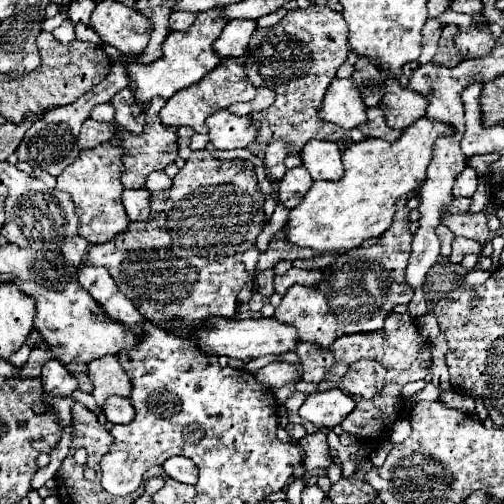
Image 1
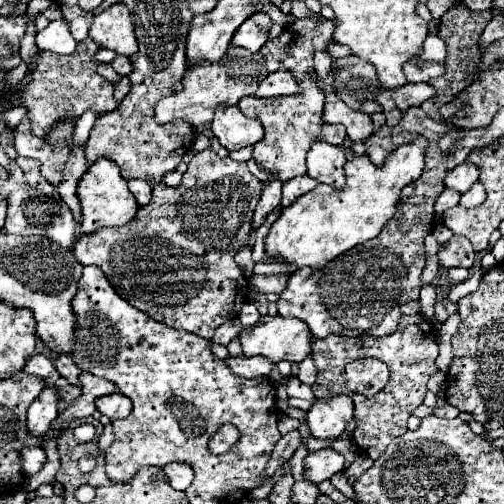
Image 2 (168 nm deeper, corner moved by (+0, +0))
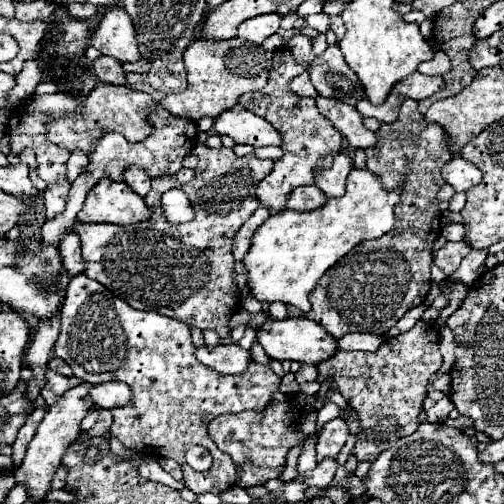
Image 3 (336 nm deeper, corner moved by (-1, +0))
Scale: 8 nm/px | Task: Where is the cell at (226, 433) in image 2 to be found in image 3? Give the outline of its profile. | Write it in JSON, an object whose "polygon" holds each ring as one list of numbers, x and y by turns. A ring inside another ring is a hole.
{"polygon":[[289,397,285,403,271,401,267,407,267,413,251,413,243,411,237,415,219,415,209,423,209,437,215,441,215,445,231,455,231,459,239,465,239,485,241,487,253,487,263,485,265,481,277,477,281,473,281,467,287,459,287,453,291,447,299,445,305,437,297,427,291,423,297,417,297,401,295,397]]}

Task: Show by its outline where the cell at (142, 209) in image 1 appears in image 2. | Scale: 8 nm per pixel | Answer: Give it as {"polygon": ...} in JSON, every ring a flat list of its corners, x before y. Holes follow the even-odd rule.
{"polygon":[[136,179,136,181,128,181,128,187,132,191,132,195,136,197,138,205,148,205,150,203,150,197,152,197,152,185,142,181,142,179]]}

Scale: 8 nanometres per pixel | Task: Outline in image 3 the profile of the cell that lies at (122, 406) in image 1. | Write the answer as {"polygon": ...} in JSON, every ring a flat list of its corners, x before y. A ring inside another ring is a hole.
{"polygon":[[109,381,95,385,91,391,91,399,101,409,117,409,125,407,131,401,131,389,119,381]]}

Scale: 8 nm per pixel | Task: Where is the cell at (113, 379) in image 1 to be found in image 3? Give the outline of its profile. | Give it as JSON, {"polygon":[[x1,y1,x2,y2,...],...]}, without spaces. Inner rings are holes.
{"polygon":[[81,383,81,385,73,387,73,389,69,389,53,407,47,409,43,421,37,427,37,433,35,433,33,441,27,447,27,455,25,455,21,467,13,469,15,481,19,485,25,485,29,489,29,497,35,503,41,503,41,495,47,495,49,493,51,477,59,469,61,459,63,459,63,453,77,439,77,435,81,433,81,419,93,409,93,401,89,397,89,389,91,387,93,387,91,383]]}

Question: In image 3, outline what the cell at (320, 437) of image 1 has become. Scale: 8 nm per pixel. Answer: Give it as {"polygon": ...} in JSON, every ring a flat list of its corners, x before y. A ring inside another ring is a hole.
{"polygon":[[327,457,321,463,317,463,317,467,313,471,303,473,303,481,305,481,307,487,321,487,321,489,325,489,325,487,329,487,331,479,335,477,335,471,337,471,335,459]]}

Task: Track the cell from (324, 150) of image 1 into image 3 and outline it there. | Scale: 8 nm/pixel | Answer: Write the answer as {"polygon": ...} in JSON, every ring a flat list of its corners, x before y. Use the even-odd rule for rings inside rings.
{"polygon":[[339,153,333,159,333,165,329,169,317,167,315,169,315,185,327,195,327,197,341,197,345,193,345,179,351,171,351,159,345,153]]}

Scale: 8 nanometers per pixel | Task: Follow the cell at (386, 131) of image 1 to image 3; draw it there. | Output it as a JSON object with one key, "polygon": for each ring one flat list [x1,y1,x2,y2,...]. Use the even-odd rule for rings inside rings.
{"polygon":[[407,99,401,105,401,113,395,123,383,123,377,131,377,143,371,149,365,149,367,155,367,169,377,173,383,181,385,189,393,189,403,183,401,189,401,201,395,205,395,227,389,235,383,235,373,241,363,241,347,257,339,259,327,273,319,279,319,285,311,291,311,311,303,313,295,309,293,305,287,305,289,317,305,317,311,321,317,321,325,327,329,335,335,339,341,339,347,333,359,331,359,333,371,333,371,335,385,335,409,309,419,307,427,291,431,287,431,259,433,259,433,243,441,235,441,209,437,205,437,191,443,187,445,181,439,181,439,171,447,161,453,159,447,143,447,133,439,125,431,125,423,121,423,115,417,111,417,103,413,99]]}

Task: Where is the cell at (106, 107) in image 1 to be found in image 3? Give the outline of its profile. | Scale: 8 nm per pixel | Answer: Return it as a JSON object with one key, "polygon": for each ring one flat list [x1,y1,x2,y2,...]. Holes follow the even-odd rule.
{"polygon":[[79,149,73,151,71,157,69,157,67,179,69,179,69,181,75,181,75,179,79,177,79,173,85,171,85,167,87,167,87,155,85,155,85,153,79,153]]}

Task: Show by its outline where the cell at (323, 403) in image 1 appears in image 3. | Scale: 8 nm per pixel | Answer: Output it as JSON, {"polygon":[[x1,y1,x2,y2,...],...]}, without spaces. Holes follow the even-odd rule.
{"polygon":[[341,415,327,421,319,433,317,439,317,461,323,461,325,457,337,457,341,447,345,445,349,437,349,423]]}

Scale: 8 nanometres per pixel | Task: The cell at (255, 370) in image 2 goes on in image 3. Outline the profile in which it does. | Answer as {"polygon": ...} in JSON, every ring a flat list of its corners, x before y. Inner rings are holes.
{"polygon":[[237,343,217,345,217,347,199,347,195,355,203,365,227,375,243,373,251,363,251,351,243,349]]}

